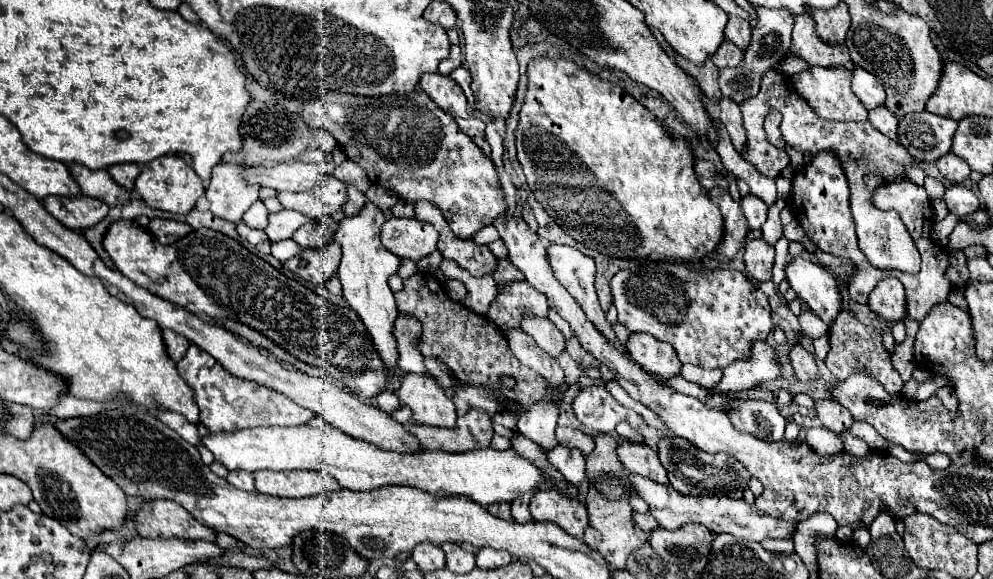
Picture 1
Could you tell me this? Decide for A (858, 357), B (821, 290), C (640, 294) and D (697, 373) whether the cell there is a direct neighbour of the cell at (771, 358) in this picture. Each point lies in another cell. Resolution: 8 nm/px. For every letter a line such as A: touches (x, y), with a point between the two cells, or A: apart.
A: apart
B: apart
C: touches (750, 354)
D: touches (718, 381)

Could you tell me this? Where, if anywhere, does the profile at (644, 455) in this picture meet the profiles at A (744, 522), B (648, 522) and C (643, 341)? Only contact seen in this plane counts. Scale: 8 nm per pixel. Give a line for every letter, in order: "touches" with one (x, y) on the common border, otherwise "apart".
A: touches (648, 477)
B: apart
C: apart

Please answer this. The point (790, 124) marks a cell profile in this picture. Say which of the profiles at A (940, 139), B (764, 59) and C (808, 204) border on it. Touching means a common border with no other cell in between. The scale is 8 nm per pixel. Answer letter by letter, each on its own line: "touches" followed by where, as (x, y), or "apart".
A: touches (907, 150)
B: touches (759, 88)
C: touches (850, 208)

